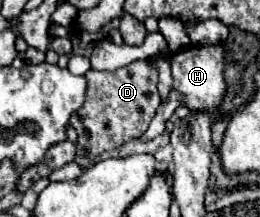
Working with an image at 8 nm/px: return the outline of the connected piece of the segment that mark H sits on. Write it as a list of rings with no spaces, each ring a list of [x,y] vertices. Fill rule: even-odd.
[[[190,46],[182,52],[176,52],[168,58],[174,78],[174,88],[180,92],[184,106],[198,110],[198,108],[218,108],[220,100],[226,94],[224,82],[224,46]]]

